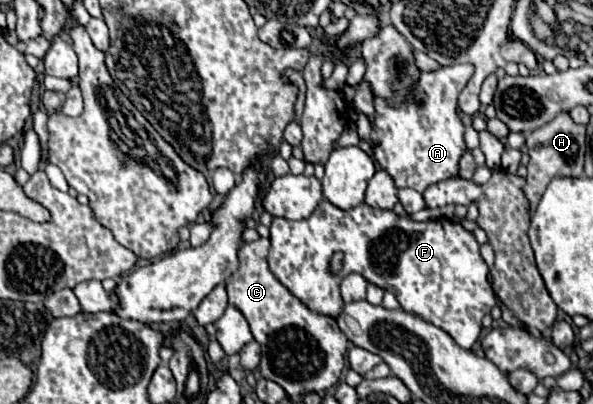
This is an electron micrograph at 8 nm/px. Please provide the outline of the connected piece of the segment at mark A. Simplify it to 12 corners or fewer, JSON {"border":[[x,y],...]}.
{"border":[[471,64],[421,72],[421,104],[375,98],[375,160],[397,188],[457,176]]}

